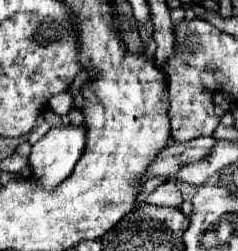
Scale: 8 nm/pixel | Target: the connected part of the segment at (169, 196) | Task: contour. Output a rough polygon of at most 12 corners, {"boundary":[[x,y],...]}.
{"boundary":[[173,181],[159,185],[149,197],[151,205],[179,207],[181,191]]}

